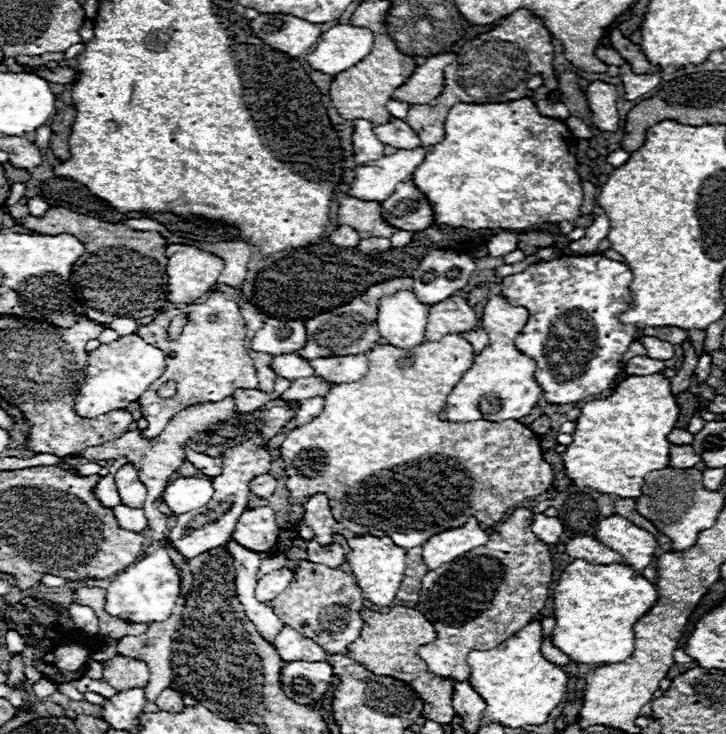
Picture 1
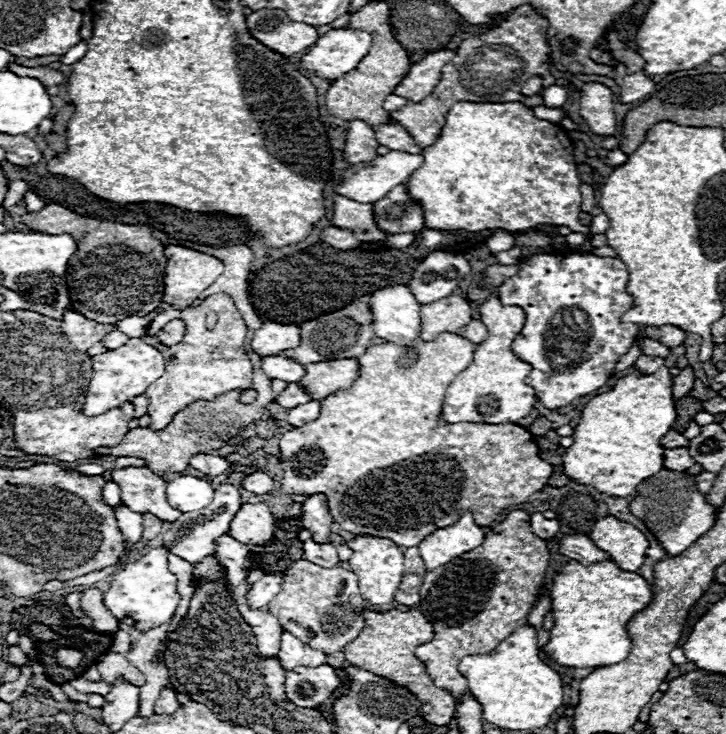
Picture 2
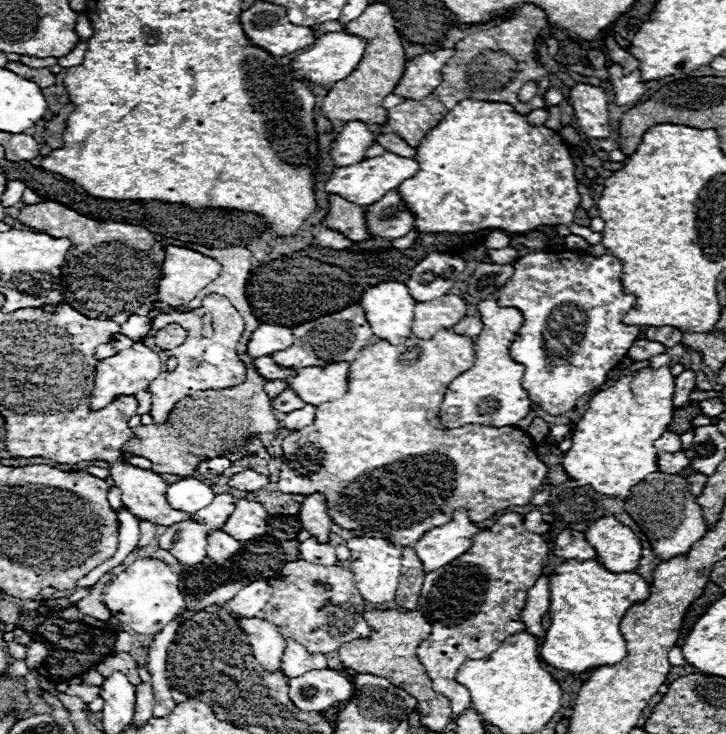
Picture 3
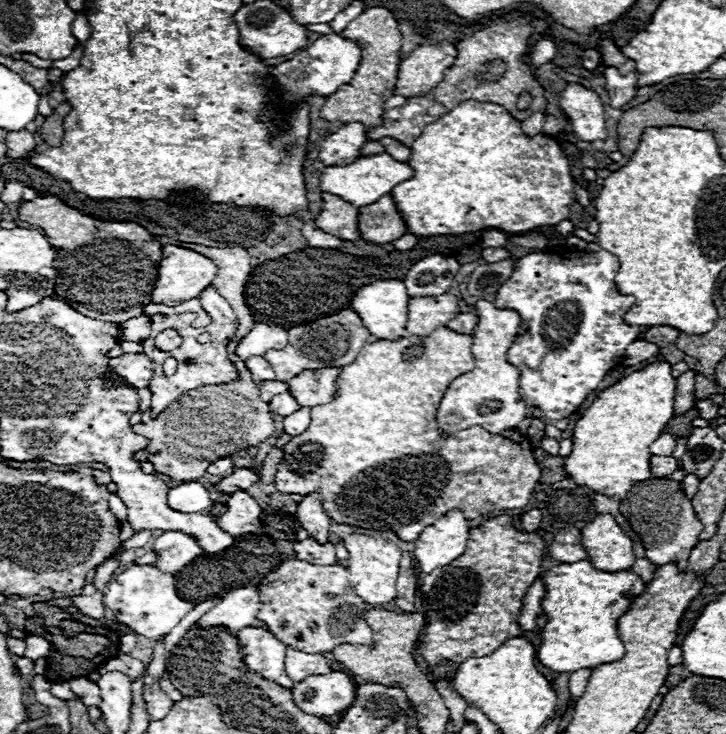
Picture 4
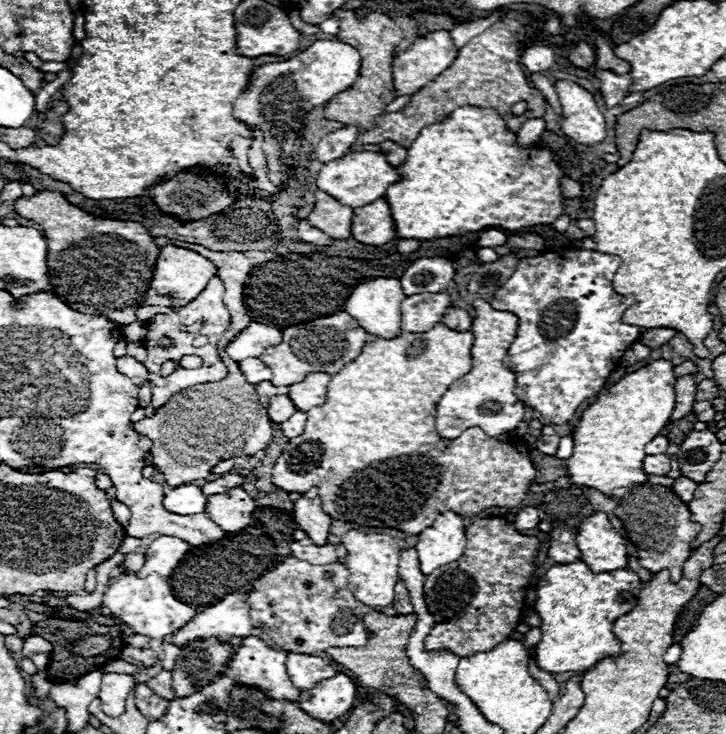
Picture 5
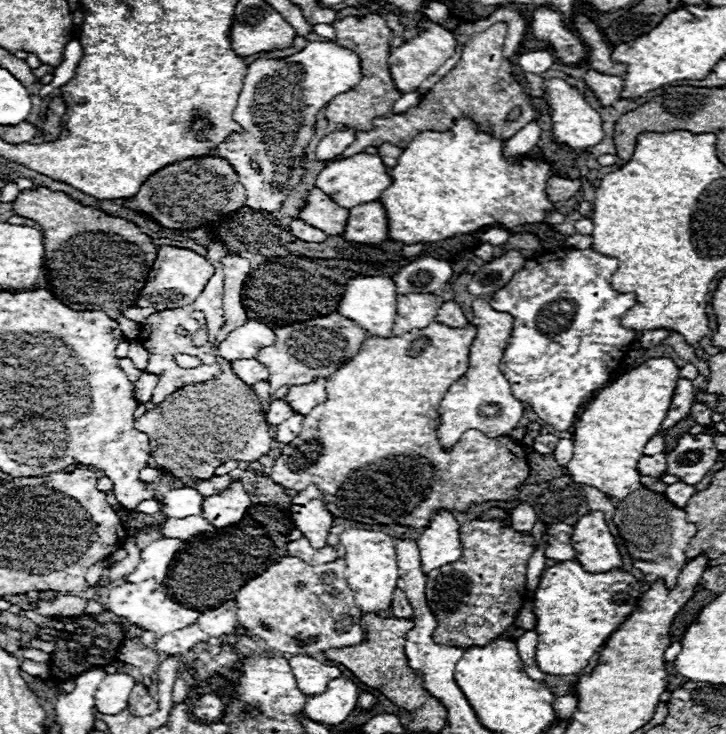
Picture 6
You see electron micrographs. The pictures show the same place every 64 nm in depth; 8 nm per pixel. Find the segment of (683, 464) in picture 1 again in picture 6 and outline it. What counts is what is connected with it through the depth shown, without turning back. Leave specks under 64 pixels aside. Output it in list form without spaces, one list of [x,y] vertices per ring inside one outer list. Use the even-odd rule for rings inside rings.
[[[656,454],[656,456],[642,456],[640,464],[638,464],[638,472],[642,476],[656,476],[660,478],[666,470],[666,456],[664,454]]]

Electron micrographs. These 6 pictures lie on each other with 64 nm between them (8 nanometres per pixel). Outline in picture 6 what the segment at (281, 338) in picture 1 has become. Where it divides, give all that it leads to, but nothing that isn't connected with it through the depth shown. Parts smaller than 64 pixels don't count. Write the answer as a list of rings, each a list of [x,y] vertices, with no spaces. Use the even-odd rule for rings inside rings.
[[[246,322],[244,326],[232,330],[226,336],[226,340],[218,344],[216,354],[228,362],[242,360],[242,358],[254,358],[260,348],[270,346],[274,342],[276,342],[276,336],[272,328],[260,322]]]

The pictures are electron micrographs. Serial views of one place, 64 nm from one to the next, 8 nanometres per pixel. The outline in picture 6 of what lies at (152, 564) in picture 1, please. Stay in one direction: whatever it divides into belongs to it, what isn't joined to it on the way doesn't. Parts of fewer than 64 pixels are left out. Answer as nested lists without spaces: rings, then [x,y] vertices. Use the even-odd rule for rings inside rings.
[[[146,580],[140,584],[118,584],[116,588],[110,588],[110,596],[108,596],[108,604],[106,608],[118,616],[124,616],[126,620],[130,620],[134,626],[143,631],[151,631],[156,637],[160,638],[165,634],[171,633],[175,629],[194,624],[200,616],[200,612],[196,610],[188,610],[176,602],[172,602],[166,594],[164,594],[164,586],[156,584],[154,580]]]

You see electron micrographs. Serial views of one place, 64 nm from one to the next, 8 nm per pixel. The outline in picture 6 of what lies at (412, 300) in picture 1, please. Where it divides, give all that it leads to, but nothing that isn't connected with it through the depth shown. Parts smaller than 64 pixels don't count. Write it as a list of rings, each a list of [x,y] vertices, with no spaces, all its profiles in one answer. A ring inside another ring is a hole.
[[[354,276],[352,280],[346,282],[344,292],[340,296],[340,304],[338,304],[338,314],[354,320],[360,328],[372,332],[374,336],[390,336],[394,318],[396,318],[396,292],[394,292],[394,284],[390,278],[386,276]]]

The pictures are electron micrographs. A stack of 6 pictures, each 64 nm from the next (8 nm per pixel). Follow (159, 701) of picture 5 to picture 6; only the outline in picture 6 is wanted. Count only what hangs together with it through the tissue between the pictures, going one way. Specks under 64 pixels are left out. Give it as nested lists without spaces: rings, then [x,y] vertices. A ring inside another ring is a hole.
[[[136,684],[136,688],[132,688],[128,705],[134,716],[150,716],[154,710],[158,710],[158,704],[150,698],[142,684]]]

